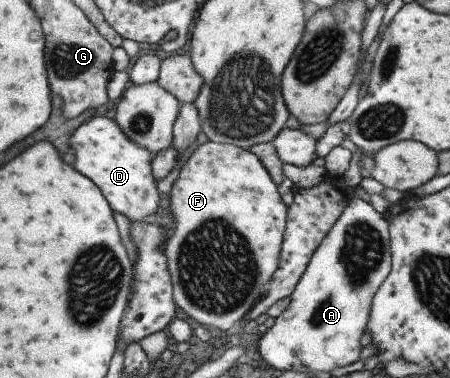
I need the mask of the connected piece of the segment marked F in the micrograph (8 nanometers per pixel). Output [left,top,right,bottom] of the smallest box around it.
[168,140,290,330]

